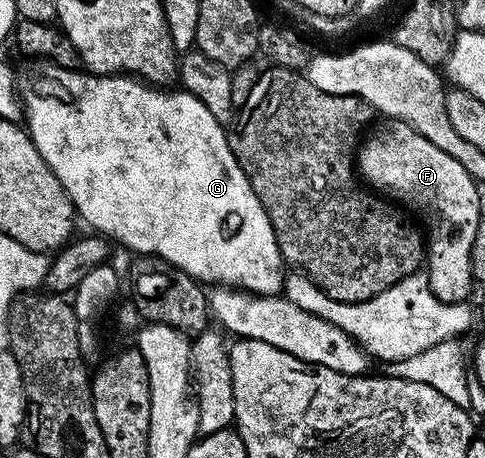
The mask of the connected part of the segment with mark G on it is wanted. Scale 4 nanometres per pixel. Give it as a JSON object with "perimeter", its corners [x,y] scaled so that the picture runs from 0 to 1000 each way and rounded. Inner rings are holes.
{"perimeter":[[[64,129],[45,151],[35,151],[33,181],[39,212],[49,221],[49,271],[74,328],[82,328],[91,354],[99,354],[107,380],[124,389],[124,406],[132,406],[140,432],[153,443],[155,465],[167,478],[171,472],[194,496],[188,500],[196,509],[225,520],[237,535],[254,533],[256,539],[270,541],[276,548],[272,552],[285,559],[326,559],[344,568],[353,581],[384,594],[425,624],[466,622],[530,646],[571,646],[584,635],[586,570],[573,544],[569,511],[561,502],[561,485],[536,432],[528,432],[503,371],[491,360],[491,343],[474,325],[468,282],[445,266],[445,258],[437,258],[412,214],[381,197],[367,197],[367,203],[342,199],[272,166],[196,166],[169,153],[128,148],[99,131],[74,129]]]}

